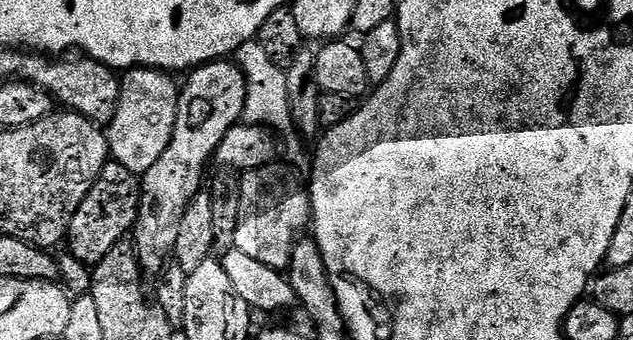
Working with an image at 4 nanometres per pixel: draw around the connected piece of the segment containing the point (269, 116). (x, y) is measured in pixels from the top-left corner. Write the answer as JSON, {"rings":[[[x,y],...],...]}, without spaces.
{"rings":[[[257,39],[246,42],[235,51],[233,56],[234,62],[242,69],[244,77],[246,77],[246,108],[243,111],[244,122],[249,124],[257,124],[259,126],[270,127],[278,134],[283,133],[287,138],[283,141],[285,155],[287,151],[287,160],[296,170],[306,170],[311,163],[309,153],[303,149],[304,140],[297,136],[292,123],[292,113],[289,109],[289,93],[286,90],[287,75],[284,68],[273,63],[266,56],[265,49]]]}

